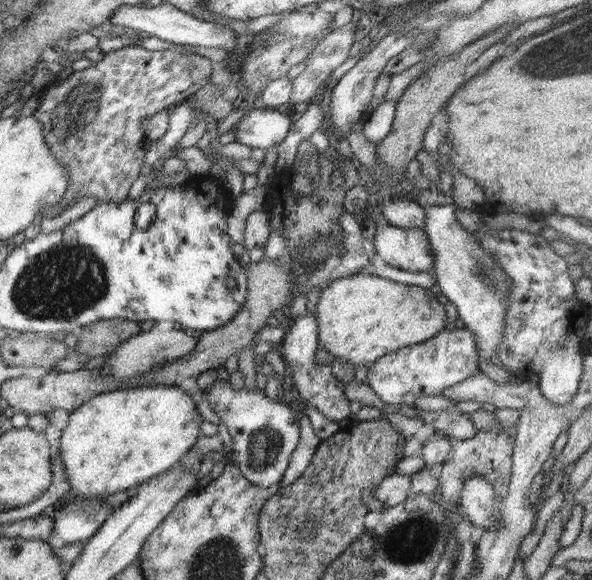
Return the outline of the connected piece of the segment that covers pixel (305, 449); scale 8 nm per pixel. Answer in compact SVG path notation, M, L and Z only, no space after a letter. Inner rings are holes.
M298 412L298 422L300 423L299 443L291 454L289 465L280 481L282 487L288 486L302 476L302 473L309 467L318 445L322 442L322 439L315 433L309 416Z

